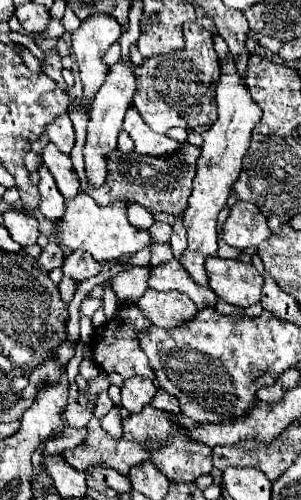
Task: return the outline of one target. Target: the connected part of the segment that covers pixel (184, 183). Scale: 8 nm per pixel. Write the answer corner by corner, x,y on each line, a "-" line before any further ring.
76,108
70,112
70,120
74,124
76,130
76,144
72,148
72,164
74,170
80,178
80,190
90,194
98,204
106,206
112,202
122,202
122,204
130,204
130,202
138,202
144,208
148,208
150,212
166,212
172,216
178,216
186,210
186,202
188,196
192,192
192,178
194,178
194,170
196,170
196,160
200,156
200,148
184,144
176,154
168,156
168,158
150,158
150,156
138,156
136,152
130,154
122,154
118,150
114,150
108,156
108,176
106,176
106,184
100,188
88,188
86,186
86,172
84,172
84,156
82,156
82,148
86,142
86,126
88,126
88,112
82,108

